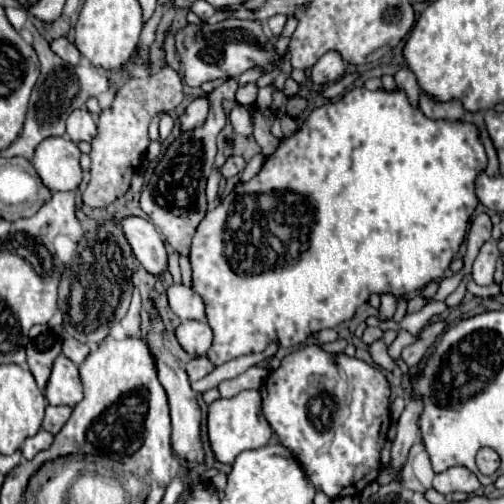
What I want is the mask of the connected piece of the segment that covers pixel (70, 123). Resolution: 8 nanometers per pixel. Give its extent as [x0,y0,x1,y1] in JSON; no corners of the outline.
[67,107,97,143]

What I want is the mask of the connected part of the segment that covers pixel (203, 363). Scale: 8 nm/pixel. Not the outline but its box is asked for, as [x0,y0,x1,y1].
[185,357,215,382]

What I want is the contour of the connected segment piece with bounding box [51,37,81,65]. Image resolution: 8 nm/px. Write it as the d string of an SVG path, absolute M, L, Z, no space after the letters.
M61 37L61 39L55 39L55 41L51 43L51 49L53 49L63 61L67 61L67 63L71 63L71 65L77 65L79 59L81 59L77 47L75 47L73 43L69 43L67 39L63 39L63 37Z

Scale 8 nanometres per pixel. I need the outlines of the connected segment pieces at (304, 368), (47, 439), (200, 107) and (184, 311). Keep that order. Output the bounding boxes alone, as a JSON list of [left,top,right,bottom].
[[261,343,391,499],[21,429,53,459],[179,97,209,131],[167,285,205,321]]

